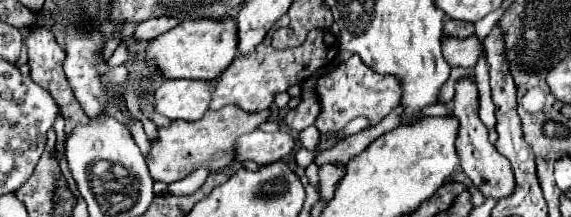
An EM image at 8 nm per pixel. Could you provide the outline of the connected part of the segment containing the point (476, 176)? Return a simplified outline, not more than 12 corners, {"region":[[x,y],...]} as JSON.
{"region":[[471,79],[455,87],[461,171],[485,195],[515,189],[507,159],[489,143]]}

